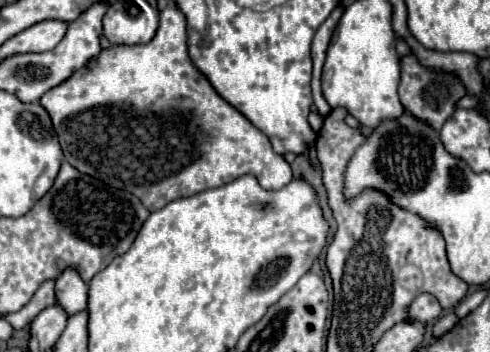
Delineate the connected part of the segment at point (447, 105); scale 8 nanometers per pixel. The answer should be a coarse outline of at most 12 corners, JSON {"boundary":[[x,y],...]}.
{"boundary":[[402,59],[406,113],[438,131],[466,89],[448,73]]}

